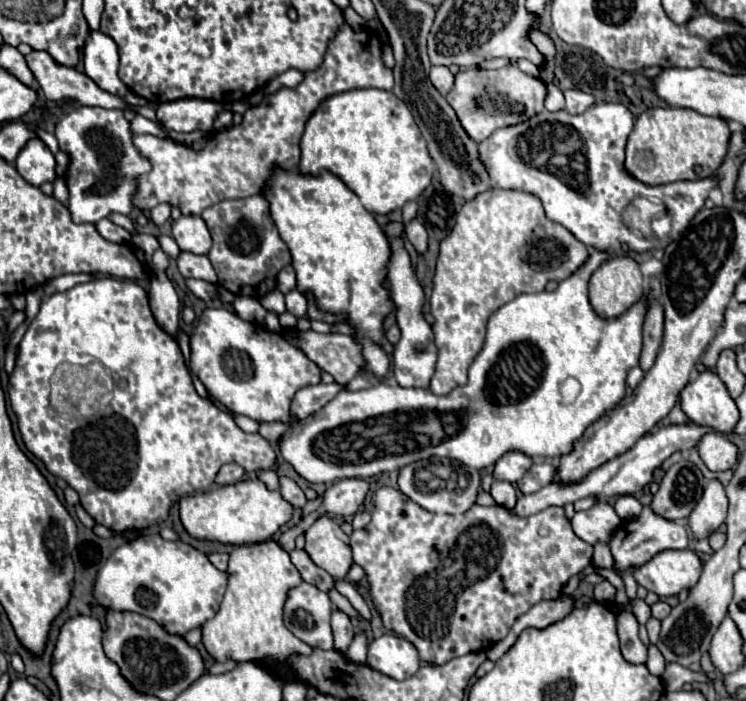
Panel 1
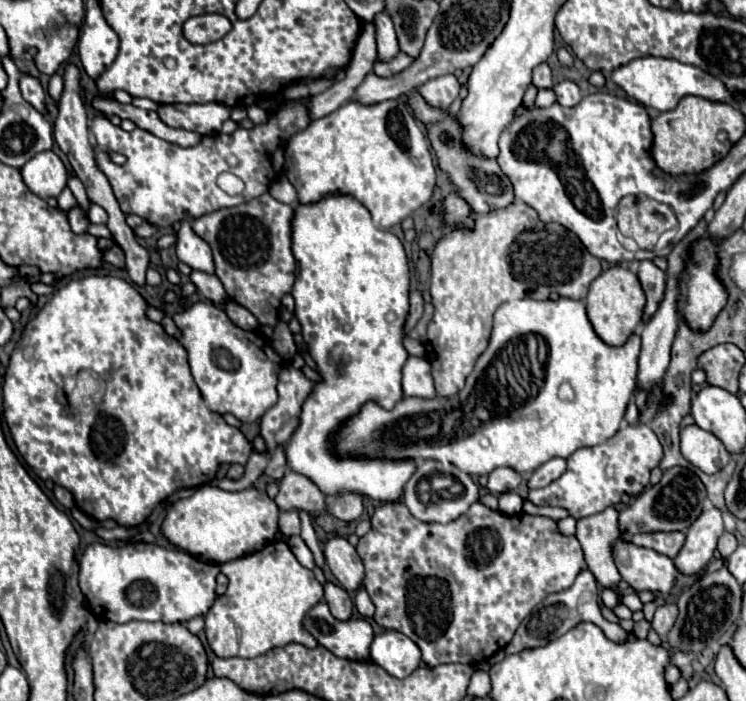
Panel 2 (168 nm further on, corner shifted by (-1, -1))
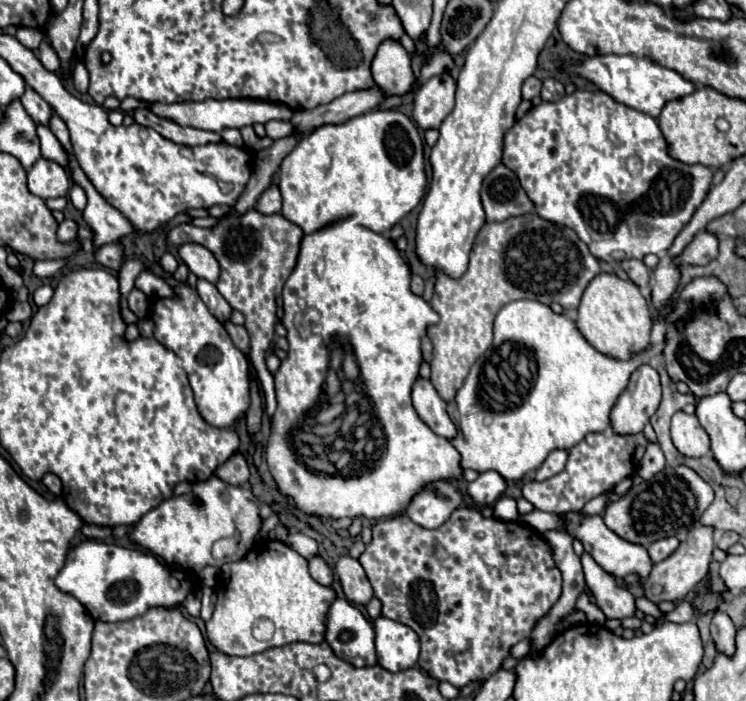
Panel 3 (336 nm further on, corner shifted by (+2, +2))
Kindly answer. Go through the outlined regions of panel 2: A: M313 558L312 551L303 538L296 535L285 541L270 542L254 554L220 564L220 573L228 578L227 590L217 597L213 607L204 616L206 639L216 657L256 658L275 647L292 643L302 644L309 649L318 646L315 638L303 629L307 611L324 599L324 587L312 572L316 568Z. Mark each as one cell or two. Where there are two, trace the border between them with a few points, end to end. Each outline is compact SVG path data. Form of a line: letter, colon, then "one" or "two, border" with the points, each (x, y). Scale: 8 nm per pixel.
A: two, border (287, 540), (288, 548), (294, 557), (311, 571)

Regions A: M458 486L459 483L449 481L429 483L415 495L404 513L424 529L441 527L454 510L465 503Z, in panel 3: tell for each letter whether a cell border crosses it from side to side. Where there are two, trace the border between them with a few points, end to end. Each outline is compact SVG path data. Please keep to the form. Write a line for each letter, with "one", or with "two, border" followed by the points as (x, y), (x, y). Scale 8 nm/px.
A: one

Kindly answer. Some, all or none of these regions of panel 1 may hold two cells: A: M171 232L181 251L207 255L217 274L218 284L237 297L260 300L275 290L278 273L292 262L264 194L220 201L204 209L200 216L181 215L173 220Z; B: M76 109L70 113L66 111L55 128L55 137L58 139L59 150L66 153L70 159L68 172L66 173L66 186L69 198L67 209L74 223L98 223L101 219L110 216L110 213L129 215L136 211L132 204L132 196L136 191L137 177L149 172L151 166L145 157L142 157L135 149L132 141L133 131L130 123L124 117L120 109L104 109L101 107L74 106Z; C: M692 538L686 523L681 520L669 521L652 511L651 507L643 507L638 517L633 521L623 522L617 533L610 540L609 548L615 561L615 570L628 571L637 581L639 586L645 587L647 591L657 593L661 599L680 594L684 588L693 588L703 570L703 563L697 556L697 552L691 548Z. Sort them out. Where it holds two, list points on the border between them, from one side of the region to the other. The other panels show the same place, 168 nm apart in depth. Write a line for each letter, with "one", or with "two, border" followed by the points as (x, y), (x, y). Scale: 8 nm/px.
A: two, border (198, 216), (205, 224), (211, 238), (211, 247), (207, 254)
B: one
C: two, border (690, 548), (667, 549), (656, 552), (644, 563), (626, 570)

